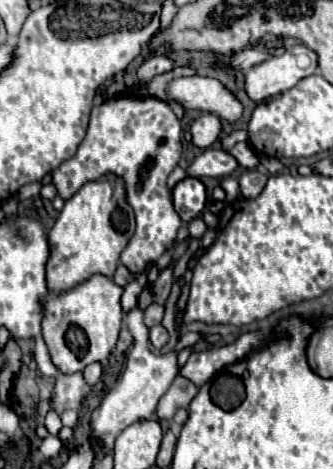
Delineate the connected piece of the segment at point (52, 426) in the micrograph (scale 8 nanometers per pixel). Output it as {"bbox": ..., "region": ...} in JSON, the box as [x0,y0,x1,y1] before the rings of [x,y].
{"bbox":[43,408,63,436],"region":[[[53,408],[49,410],[43,422],[49,434],[54,436],[57,436],[63,426],[59,414]]]}

